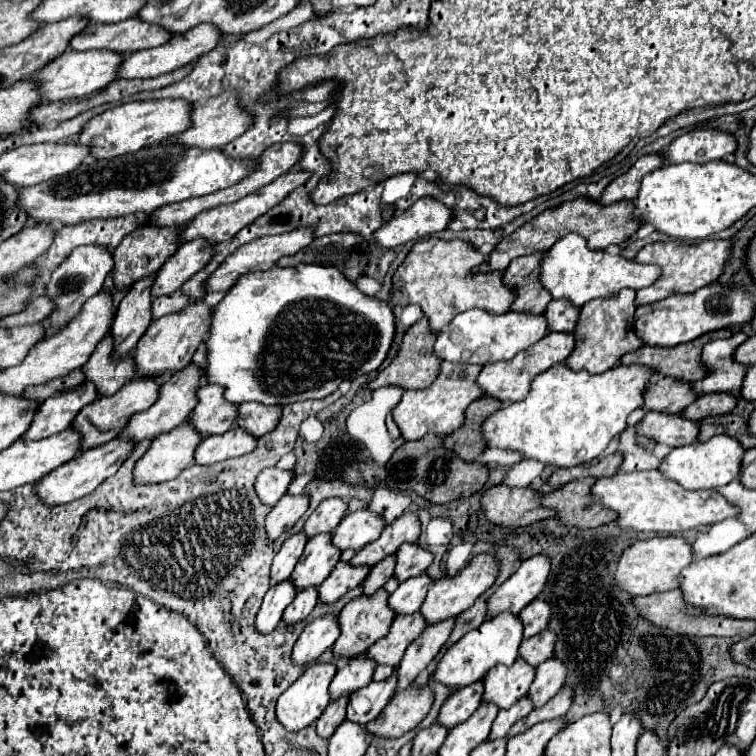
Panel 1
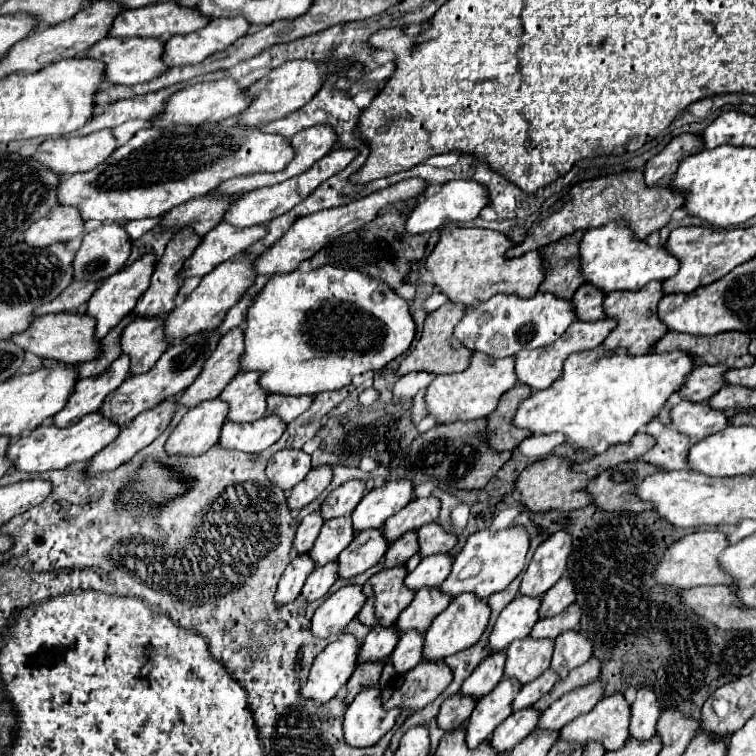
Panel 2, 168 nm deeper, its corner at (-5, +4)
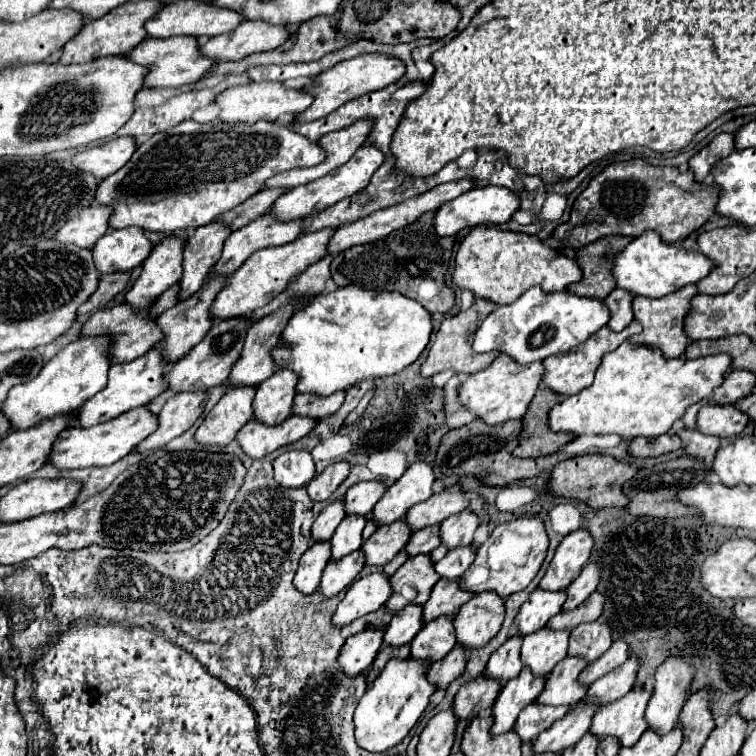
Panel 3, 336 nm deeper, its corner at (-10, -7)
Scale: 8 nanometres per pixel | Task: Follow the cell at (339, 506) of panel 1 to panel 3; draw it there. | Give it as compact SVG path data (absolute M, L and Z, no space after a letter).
M364 481L356 483L354 487L348 489L344 497L344 511L346 515L362 515L368 517L376 501L384 495L386 487L380 481Z

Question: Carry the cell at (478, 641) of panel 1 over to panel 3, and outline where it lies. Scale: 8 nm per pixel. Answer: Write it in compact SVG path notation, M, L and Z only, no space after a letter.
M532 591L530 599L520 607L516 615L518 635L530 635L534 631L540 631L550 617L560 613L562 603L566 599L566 591Z

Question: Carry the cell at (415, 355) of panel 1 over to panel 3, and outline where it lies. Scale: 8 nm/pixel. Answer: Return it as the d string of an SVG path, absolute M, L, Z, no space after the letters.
M476 299L470 309L460 311L458 315L444 319L440 329L438 329L438 333L436 333L436 339L434 339L434 343L430 347L430 355L428 355L428 359L420 367L420 375L422 377L432 377L432 375L436 375L440 371L446 371L446 369L452 369L456 375L472 375L472 373L482 371L484 367L488 367L488 363L492 363L494 357L498 355L498 351L492 351L492 353L474 353L472 351L472 337L474 337L474 331L478 327L478 323L484 321L486 315L494 307L496 305L490 303L490 301Z

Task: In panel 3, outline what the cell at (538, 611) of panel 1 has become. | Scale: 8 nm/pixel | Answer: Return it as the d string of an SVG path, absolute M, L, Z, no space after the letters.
M586 563L582 573L578 575L578 579L572 581L572 585L568 585L566 589L566 601L562 605L562 611L572 611L576 609L580 603L584 603L594 591L596 585L600 581L600 569L596 563Z

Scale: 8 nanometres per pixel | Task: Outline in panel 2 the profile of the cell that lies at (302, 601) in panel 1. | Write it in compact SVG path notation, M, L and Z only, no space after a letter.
M335 560L335 562L331 562L331 564L317 566L317 568L309 574L309 578L305 580L303 592L301 592L307 602L319 600L319 598L323 598L323 596L329 592L329 588L333 586L333 582L339 578L339 576L337 576L337 568L339 568L339 564L337 564L337 560Z

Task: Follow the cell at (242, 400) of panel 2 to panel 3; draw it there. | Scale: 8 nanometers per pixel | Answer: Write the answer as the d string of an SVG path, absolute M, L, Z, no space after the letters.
M288 369L276 371L264 383L256 385L256 397L252 403L254 419L264 425L280 425L290 417L290 407L294 399L296 375Z

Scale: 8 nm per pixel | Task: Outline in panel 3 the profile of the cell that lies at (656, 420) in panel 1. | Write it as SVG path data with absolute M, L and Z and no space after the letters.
M706 405L698 411L696 431L700 431L702 435L730 439L740 435L746 423L748 423L748 415L734 409L732 405Z

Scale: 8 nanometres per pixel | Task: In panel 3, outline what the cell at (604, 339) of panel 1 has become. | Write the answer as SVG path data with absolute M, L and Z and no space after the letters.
M688 285L682 287L680 291L674 291L672 295L664 295L658 299L644 299L644 297L634 297L632 301L632 311L634 311L634 319L642 323L644 331L640 335L632 335L630 343L634 345L646 345L652 349L660 349L664 357L680 357L686 349L686 345L690 343L688 337L682 331L682 323L684 323L684 315L688 313L690 307L690 299L696 295L696 285Z

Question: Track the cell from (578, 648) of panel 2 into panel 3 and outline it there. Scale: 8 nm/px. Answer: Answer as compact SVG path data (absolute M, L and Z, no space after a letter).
M592 621L576 627L570 633L568 655L580 655L584 661L596 661L612 645L610 627L604 621Z

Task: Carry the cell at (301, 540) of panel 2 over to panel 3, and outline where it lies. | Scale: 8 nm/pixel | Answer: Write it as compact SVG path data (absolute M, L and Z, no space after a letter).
M332 501L314 521L312 525L312 541L328 541L336 527L340 525L340 521L346 517L344 513L344 505L342 501Z

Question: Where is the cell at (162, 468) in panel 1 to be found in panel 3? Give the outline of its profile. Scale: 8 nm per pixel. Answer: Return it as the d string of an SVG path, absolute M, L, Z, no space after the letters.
M240 387L228 391L216 403L216 407L206 413L204 421L196 429L196 443L218 447L226 447L228 443L232 443L236 431L252 419L252 399L254 387Z

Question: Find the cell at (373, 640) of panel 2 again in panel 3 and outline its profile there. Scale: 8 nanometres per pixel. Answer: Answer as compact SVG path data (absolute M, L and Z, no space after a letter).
M406 607L396 613L386 627L384 645L388 647L402 647L410 643L416 633L422 629L422 607Z

